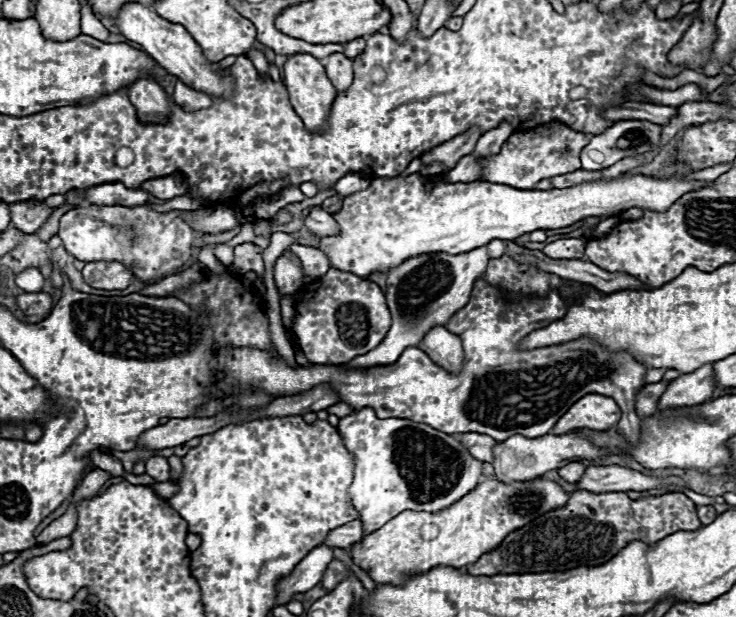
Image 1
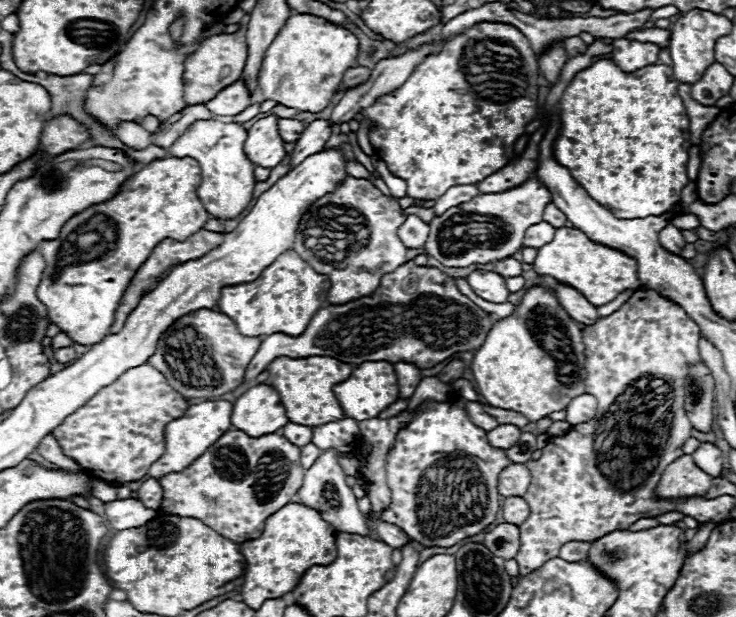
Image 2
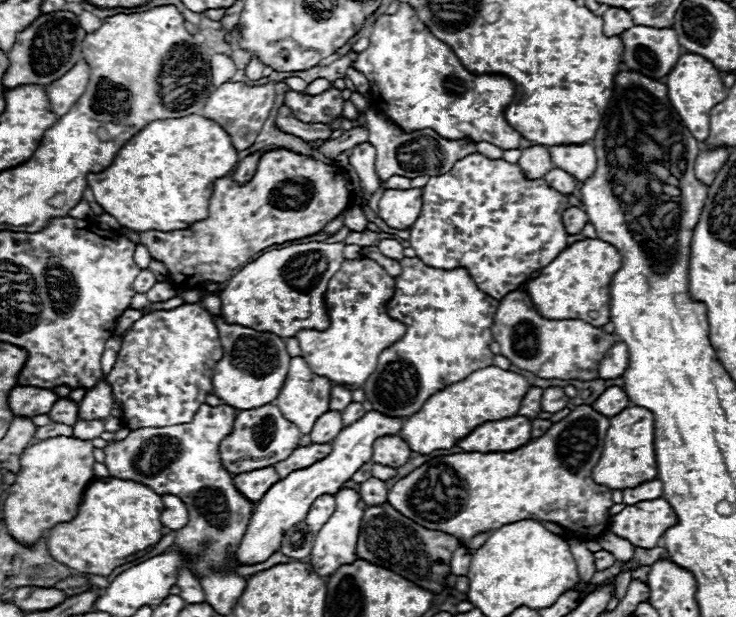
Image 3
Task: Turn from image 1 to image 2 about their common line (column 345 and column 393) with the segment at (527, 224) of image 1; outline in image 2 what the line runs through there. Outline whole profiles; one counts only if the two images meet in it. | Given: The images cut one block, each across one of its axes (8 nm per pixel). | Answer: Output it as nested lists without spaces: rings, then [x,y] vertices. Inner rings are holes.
[[[348,176],[346,182],[342,186],[336,188],[336,192],[322,196],[320,200],[314,202],[314,207],[323,207],[325,205],[350,206],[358,210],[360,214],[367,220],[368,228],[370,228],[370,236],[368,242],[360,248],[359,251],[348,253],[345,260],[340,264],[324,264],[320,260],[316,260],[316,256],[312,250],[304,247],[304,242],[300,240],[300,234],[296,234],[296,242],[294,242],[294,250],[320,274],[326,274],[330,278],[330,292],[326,296],[328,304],[346,304],[350,300],[358,300],[362,296],[370,296],[378,284],[380,278],[388,272],[394,272],[400,264],[406,262],[406,246],[402,244],[402,240],[398,238],[396,230],[398,226],[406,220],[406,216],[402,216],[402,208],[398,206],[398,198],[388,198],[384,196],[372,182],[362,180],[362,178],[352,178]]]

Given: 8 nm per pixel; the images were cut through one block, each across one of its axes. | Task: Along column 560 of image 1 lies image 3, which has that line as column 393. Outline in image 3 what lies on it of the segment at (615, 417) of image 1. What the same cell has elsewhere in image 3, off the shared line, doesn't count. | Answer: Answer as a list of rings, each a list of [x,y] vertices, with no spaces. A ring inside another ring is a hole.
[[[370,410],[354,424],[346,426],[340,432],[340,436],[336,436],[336,440],[332,440],[332,452],[326,458],[318,460],[308,468],[300,468],[288,474],[284,480],[278,480],[256,504],[252,512],[252,520],[248,524],[248,532],[244,534],[244,540],[236,552],[236,558],[242,564],[258,564],[268,560],[280,548],[284,532],[306,518],[312,502],[322,494],[336,494],[344,486],[344,482],[350,480],[356,470],[360,470],[362,464],[370,462],[374,440],[380,436],[398,434],[402,422],[404,422],[402,418],[392,418],[382,412]]]

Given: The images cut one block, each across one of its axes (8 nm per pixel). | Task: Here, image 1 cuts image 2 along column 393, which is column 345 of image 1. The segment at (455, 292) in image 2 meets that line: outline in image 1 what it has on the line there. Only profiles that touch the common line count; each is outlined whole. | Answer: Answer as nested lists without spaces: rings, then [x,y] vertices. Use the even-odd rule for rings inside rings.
[[[330,268],[322,278],[304,284],[300,294],[294,330],[300,348],[314,364],[346,364],[376,348],[390,328],[390,310],[386,306],[384,292],[378,284],[358,278],[352,272]]]

